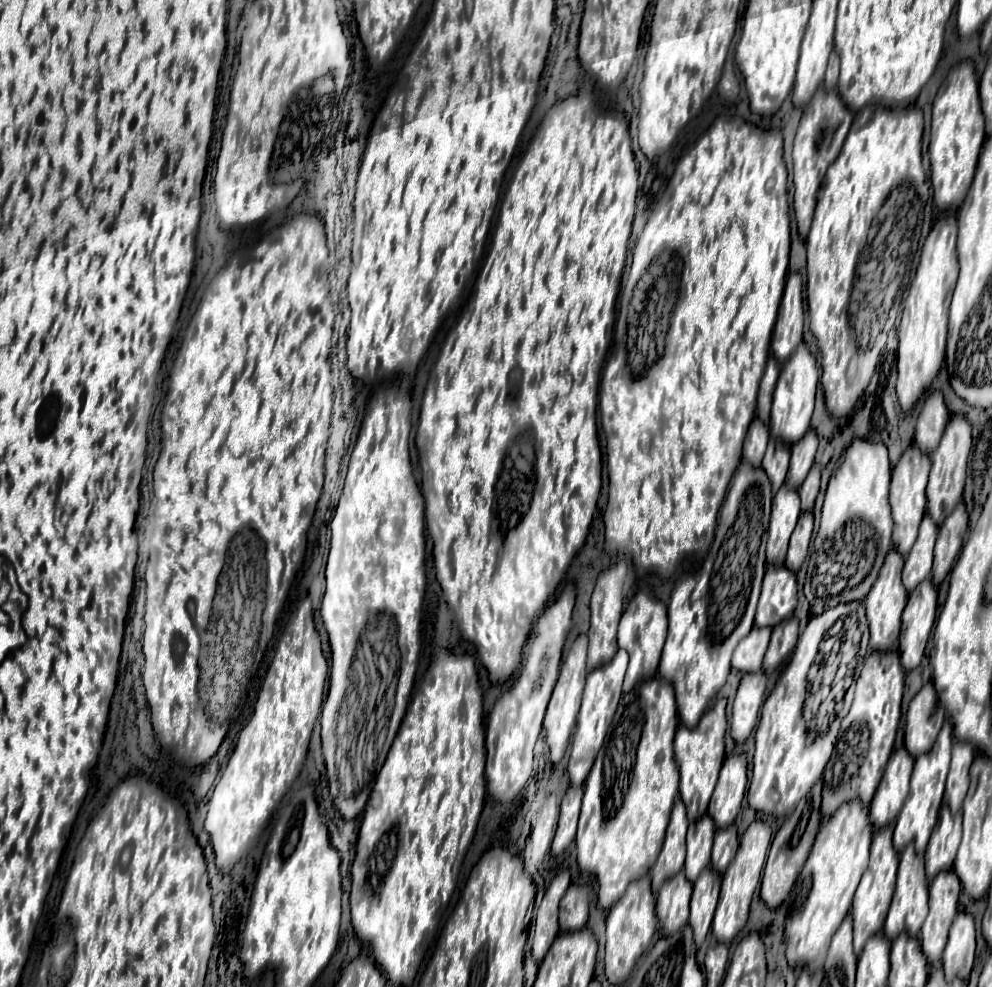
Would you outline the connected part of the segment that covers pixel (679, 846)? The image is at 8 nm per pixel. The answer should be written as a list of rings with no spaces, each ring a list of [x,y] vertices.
[[[677,797],[675,805],[673,805],[673,811],[671,811],[671,819],[669,819],[667,831],[665,831],[665,841],[663,841],[661,853],[659,853],[655,865],[649,871],[655,893],[657,893],[657,889],[661,887],[661,883],[665,879],[673,877],[673,873],[679,873],[683,869],[683,861],[685,861],[685,833],[687,833],[685,805]]]

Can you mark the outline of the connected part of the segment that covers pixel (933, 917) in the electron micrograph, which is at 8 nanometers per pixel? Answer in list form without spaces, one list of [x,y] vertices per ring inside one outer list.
[[[953,869],[941,871],[929,885],[929,915],[921,927],[921,947],[929,963],[941,959],[949,925],[957,913],[961,883]]]

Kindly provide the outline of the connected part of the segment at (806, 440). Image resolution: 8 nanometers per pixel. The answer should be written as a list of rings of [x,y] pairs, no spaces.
[[[809,429],[801,441],[791,445],[791,463],[789,463],[789,473],[785,481],[789,487],[799,489],[801,481],[807,477],[815,461],[815,451],[817,451],[817,435],[813,429]]]

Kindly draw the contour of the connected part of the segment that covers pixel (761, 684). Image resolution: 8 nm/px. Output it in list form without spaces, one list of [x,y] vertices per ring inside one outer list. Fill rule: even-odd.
[[[763,669],[743,675],[731,713],[731,737],[737,743],[743,743],[753,731],[759,717],[759,709],[763,705],[765,687],[767,687],[767,677]]]

